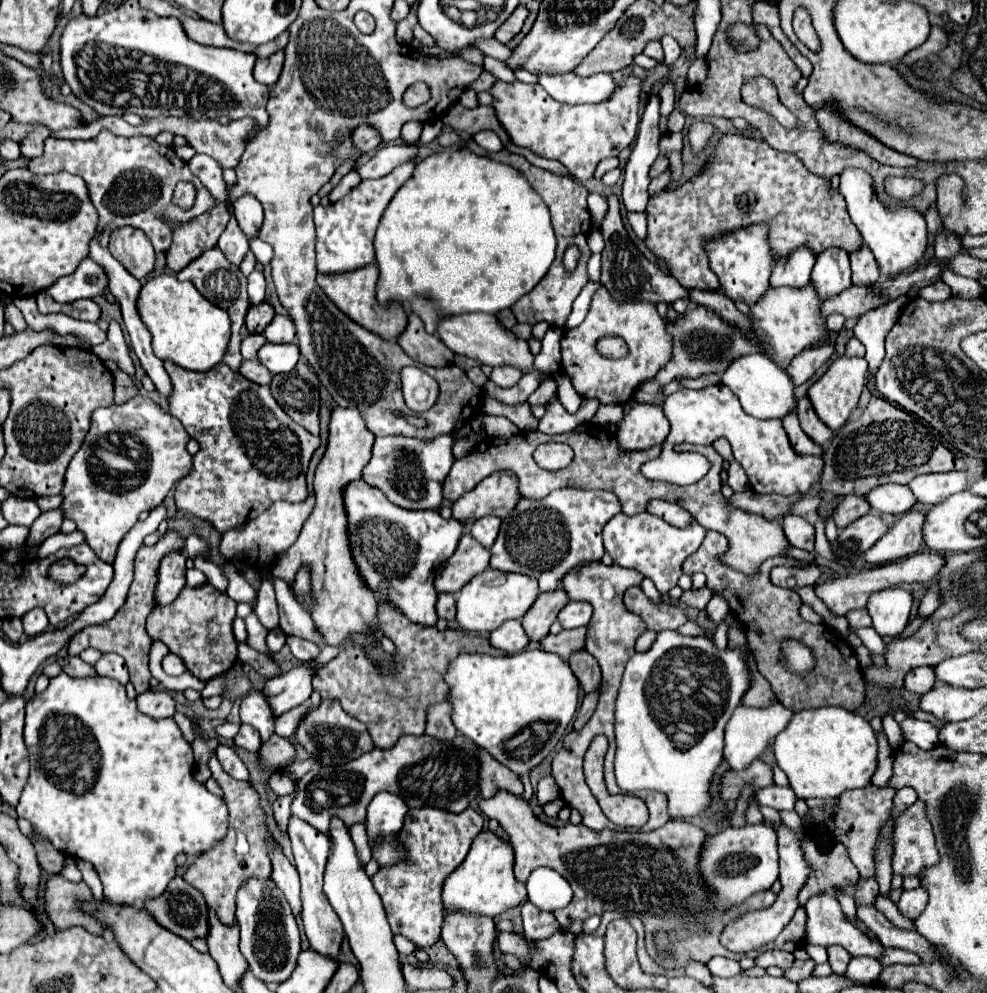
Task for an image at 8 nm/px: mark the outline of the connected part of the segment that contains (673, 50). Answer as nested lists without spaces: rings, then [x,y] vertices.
[[[663,36],[661,38],[661,44],[663,44],[663,50],[665,50],[665,64],[671,66],[679,54],[681,54],[681,46],[677,44],[677,40],[673,40],[671,36]]]

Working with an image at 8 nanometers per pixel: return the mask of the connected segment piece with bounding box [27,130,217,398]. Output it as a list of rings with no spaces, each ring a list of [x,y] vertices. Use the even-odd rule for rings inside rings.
[[[101,130],[99,136],[95,136],[91,140],[49,138],[45,142],[43,156],[29,160],[27,166],[31,172],[37,172],[37,174],[69,172],[69,174],[77,174],[85,180],[85,184],[89,188],[89,198],[99,214],[97,232],[89,244],[89,258],[97,260],[97,264],[101,264],[105,268],[105,272],[109,272],[109,290],[113,292],[113,296],[117,298],[117,302],[121,306],[123,322],[127,326],[127,332],[129,332],[129,338],[133,344],[133,352],[141,360],[141,366],[147,372],[147,376],[153,380],[155,388],[165,398],[169,398],[171,390],[173,390],[171,378],[165,372],[163,362],[153,354],[151,334],[137,312],[137,298],[139,298],[141,286],[137,286],[135,278],[125,268],[119,268],[119,262],[109,254],[109,248],[107,248],[109,234],[113,232],[113,228],[133,226],[143,232],[149,232],[149,240],[151,240],[155,252],[167,252],[167,248],[171,246],[171,238],[173,238],[173,224],[183,226],[189,220],[209,212],[217,204],[217,200],[209,194],[209,190],[201,184],[201,180],[189,170],[189,164],[185,160],[181,160],[171,146],[159,146],[155,142],[155,138],[151,138],[151,136],[121,138],[121,136],[111,134],[109,130]],[[179,180],[189,180],[197,186],[197,200],[191,210],[181,210],[179,206],[175,206],[171,202],[175,184]]]

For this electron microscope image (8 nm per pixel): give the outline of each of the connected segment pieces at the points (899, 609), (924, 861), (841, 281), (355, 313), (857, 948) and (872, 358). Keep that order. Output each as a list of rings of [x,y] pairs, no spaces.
[[[885,588],[875,592],[867,602],[867,612],[873,620],[873,628],[883,636],[895,636],[903,632],[913,606],[913,596],[905,588]]]
[[[917,800],[895,820],[893,836],[893,872],[917,876],[921,868],[937,864],[935,836],[925,816],[925,806]]]
[[[827,248],[817,256],[817,262],[811,272],[811,280],[821,298],[831,298],[841,294],[851,286],[851,268],[849,254],[841,248]]]
[[[375,264],[349,270],[349,272],[339,272],[339,274],[317,274],[317,284],[321,290],[345,312],[351,320],[361,324],[363,328],[369,328],[381,338],[397,340],[397,336],[407,328],[407,314],[399,302],[389,302],[389,304],[379,304],[375,296],[375,286],[379,278],[379,268]]]
[[[831,892],[815,894],[805,904],[807,910],[807,938],[817,940],[821,946],[839,944],[853,956],[871,956],[879,959],[883,954],[880,942],[871,942],[865,934],[861,934],[855,926],[851,926],[841,912],[839,902]]]
[[[893,300],[885,308],[879,308],[877,312],[869,312],[869,316],[861,316],[853,328],[855,338],[867,348],[865,360],[868,362],[868,375],[874,375],[877,368],[883,362],[885,356],[885,336],[891,330],[891,326],[897,322],[897,316],[901,314],[907,300]]]

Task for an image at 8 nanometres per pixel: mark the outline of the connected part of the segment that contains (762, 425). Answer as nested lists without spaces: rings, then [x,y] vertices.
[[[717,384],[717,386],[709,386],[703,390],[677,390],[675,394],[667,396],[663,402],[663,410],[665,416],[671,422],[671,432],[663,442],[663,454],[667,452],[665,448],[671,448],[679,442],[689,442],[689,444],[705,444],[713,442],[717,438],[727,438],[733,450],[735,460],[743,466],[743,470],[749,476],[749,484],[757,494],[781,494],[781,496],[793,496],[793,494],[805,494],[809,490],[809,486],[819,480],[819,474],[823,470],[823,460],[819,456],[799,456],[795,454],[795,450],[789,444],[789,438],[781,426],[781,420],[757,420],[749,414],[743,412],[737,396],[725,386],[725,384]]]

